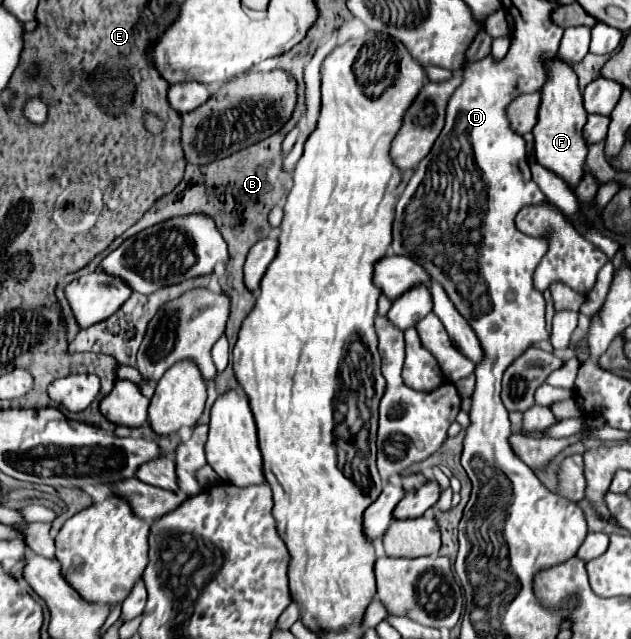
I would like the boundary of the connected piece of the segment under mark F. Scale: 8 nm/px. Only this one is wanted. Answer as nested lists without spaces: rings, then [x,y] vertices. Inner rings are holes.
[[[560,57],[548,59],[546,81],[540,89],[540,95],[542,95],[542,101],[540,101],[540,111],[538,111],[538,123],[532,129],[534,143],[536,143],[536,159],[540,165],[548,167],[556,175],[560,175],[570,187],[574,187],[584,175],[584,161],[588,153],[588,145],[582,137],[582,127],[586,123],[588,113],[582,107],[578,75]]]

